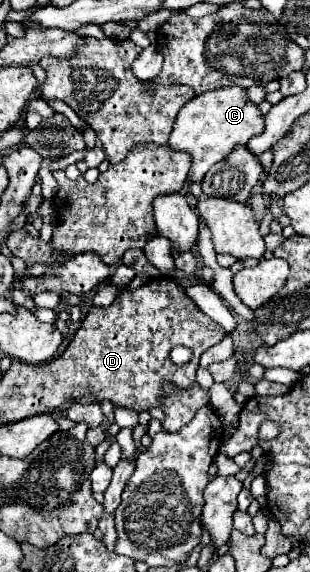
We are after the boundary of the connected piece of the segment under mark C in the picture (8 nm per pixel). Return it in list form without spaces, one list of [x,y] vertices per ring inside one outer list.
[[[224,87],[196,95],[180,109],[168,145],[172,149],[188,151],[192,155],[190,179],[200,183],[214,163],[222,161],[236,145],[244,145],[252,135],[260,135],[264,127],[264,115],[258,105],[248,99],[246,89]]]

